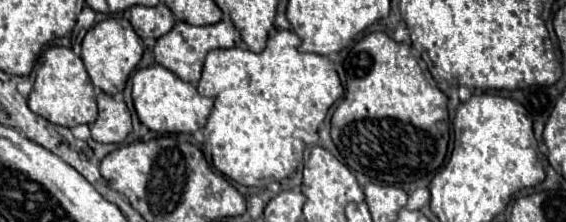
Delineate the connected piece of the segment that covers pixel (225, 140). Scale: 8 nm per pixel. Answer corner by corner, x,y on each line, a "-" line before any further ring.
278,31
274,37
268,39
268,45
262,53
252,53
248,49
214,49
208,53
206,57
206,63
204,63
204,71
202,71
202,79
198,83
198,93
204,95
204,97
212,97
214,99
214,109
208,117
208,123
203,128
205,139
209,145
212,145
212,163
214,167
226,175
228,179
240,183
240,185
246,185
246,187
268,187
272,181
282,181
284,177
292,175
296,171
296,167
302,163
302,157
304,157
304,143
302,141
294,141
294,129
304,129
308,133
314,133
318,129
318,125
324,121
326,117
326,111
342,97
344,89
342,89
342,83
340,83
340,77
336,73
336,67
334,63
324,57
324,55
314,55
314,53
304,53
304,51
298,51
300,45
300,39
297,35
294,35
292,31

